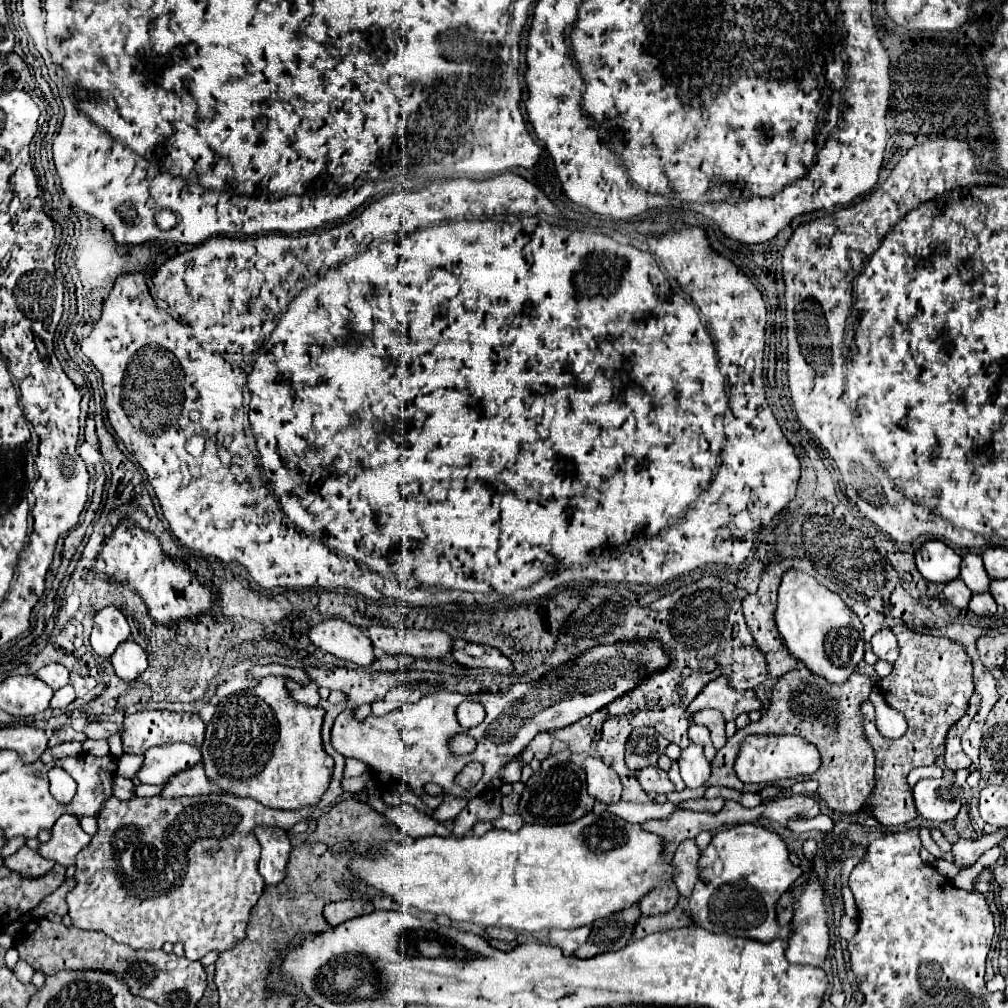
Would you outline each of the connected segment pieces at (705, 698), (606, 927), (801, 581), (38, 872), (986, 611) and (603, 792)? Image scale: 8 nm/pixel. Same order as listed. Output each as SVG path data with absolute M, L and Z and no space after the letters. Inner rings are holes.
M725 677L711 681L689 705L689 713L697 713L701 709L719 709L727 721L737 719L741 713L759 711L761 703L751 689L735 691L727 685Z
M639 903L617 911L605 919L597 919L591 925L589 939L585 945L577 949L577 957L593 957L601 951L619 951L625 947L629 941L633 941L633 931L637 921L641 919L641 909Z
M789 569L783 573L781 577L781 585L779 585L779 599L777 599L777 609L775 609L775 623L779 629L781 639L785 639L787 649L791 651L791 655L795 659L801 659L813 673L823 675L827 681L835 681L841 683L845 681L855 669L857 663L863 659L863 625L857 619L857 615L841 601L841 597L833 591L829 591L827 587L823 587L821 583L817 583L811 575L797 571L797 569ZM839 627L853 627L859 631L859 641L853 647L849 661L837 661L827 657L825 651L825 639L827 633L831 629L839 629Z
M27 845L21 847L17 853L9 855L5 859L5 867L21 873L21 875L27 875L27 877L41 877L45 875L55 863L51 859L45 859L41 857L35 849L29 849Z
M975 593L969 601L969 609L975 615L995 615L997 603L993 601L993 597L989 593Z
M597 757L585 759L585 773L587 773L587 785L589 795L593 795L601 803L617 803L621 799L621 781L617 773L599 761Z

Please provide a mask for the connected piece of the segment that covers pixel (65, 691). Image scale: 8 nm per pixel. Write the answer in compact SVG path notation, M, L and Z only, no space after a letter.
M65 685L63 689L55 691L53 699L51 699L51 707L53 709L63 709L67 707L71 701L75 701L75 689L71 685Z

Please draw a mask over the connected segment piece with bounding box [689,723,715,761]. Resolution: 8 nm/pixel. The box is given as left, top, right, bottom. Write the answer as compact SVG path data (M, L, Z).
M691 723L691 725L689 725L689 739L691 739L693 743L699 743L699 745L705 749L707 761L711 761L711 759L715 757L715 749L713 749L711 739L709 739L709 729L705 729L703 725Z

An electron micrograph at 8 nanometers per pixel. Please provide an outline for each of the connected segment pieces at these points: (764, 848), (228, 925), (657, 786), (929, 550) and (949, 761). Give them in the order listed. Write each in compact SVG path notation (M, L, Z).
M759 823L723 829L715 833L707 849L701 851L699 879L689 897L691 917L697 927L711 933L727 933L763 943L779 935L781 939L789 939L793 927L777 923L775 907L783 891L787 891L801 873L801 867L789 861L787 845L775 831Z
M201 795L201 797L181 797L181 799L163 799L163 797L141 797L141 799L129 799L129 801L119 801L115 797L109 797L99 815L97 815L97 833L93 835L91 843L77 855L77 871L75 879L77 885L75 889L67 895L67 905L69 905L69 917L73 919L73 925L85 931L103 931L109 937L113 937L117 943L125 943L131 949L161 949L163 943L171 941L177 943L181 941L185 945L185 957L195 961L201 959L205 953L217 949L229 949L229 945L235 945L245 937L245 925L249 917L249 909L257 903L257 897L261 895L265 881L257 871L259 863L259 845L257 839L253 837L253 829L257 825L273 825L273 827L283 827L281 825L281 815L285 821L285 827L293 827L299 821L307 821L301 817L299 811L281 811L281 809L269 809L265 805L257 805L253 799L241 799L233 795Z
M645 767L633 773L633 777L639 781L643 791L649 795L659 795L659 793L669 793L675 789L675 785L669 781L667 773L659 767Z
M925 541L923 547L915 551L915 561L919 573L933 583L945 583L959 577L961 557L943 541Z
M949 737L947 739L947 749L945 749L945 765L947 769L969 769L971 761L969 757L963 753L961 745L959 745L959 737Z

